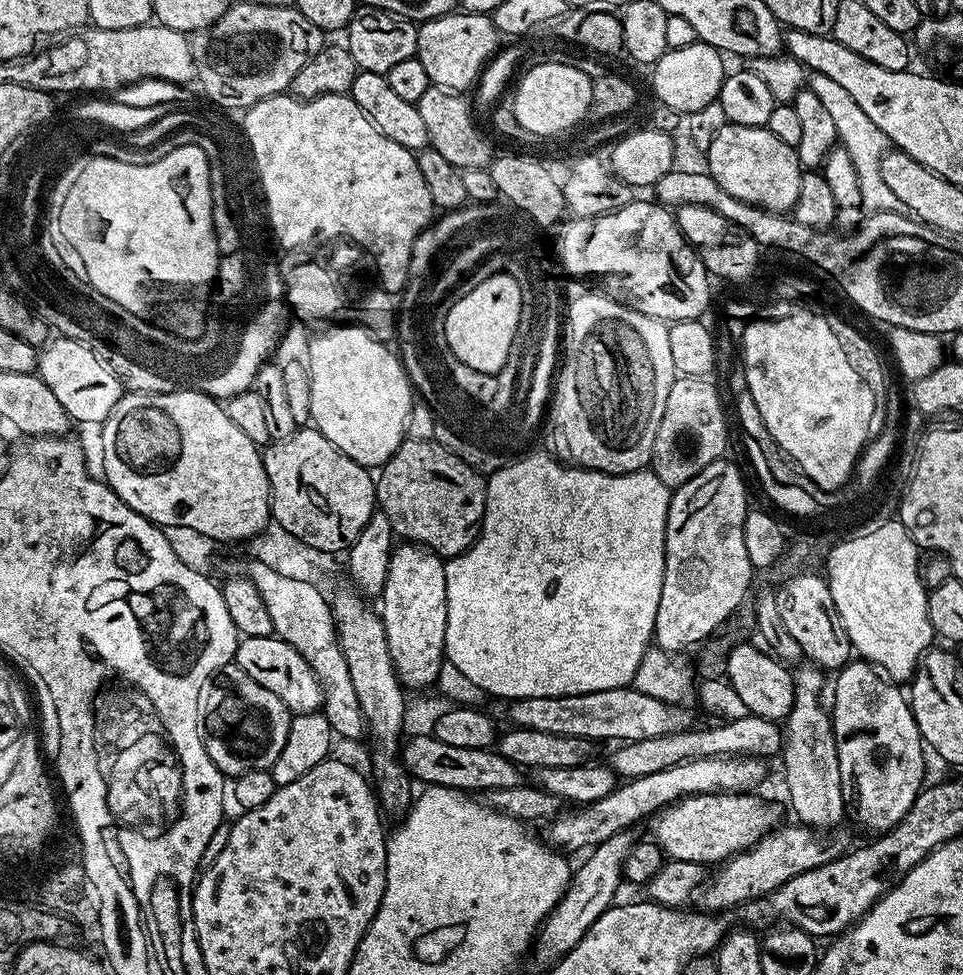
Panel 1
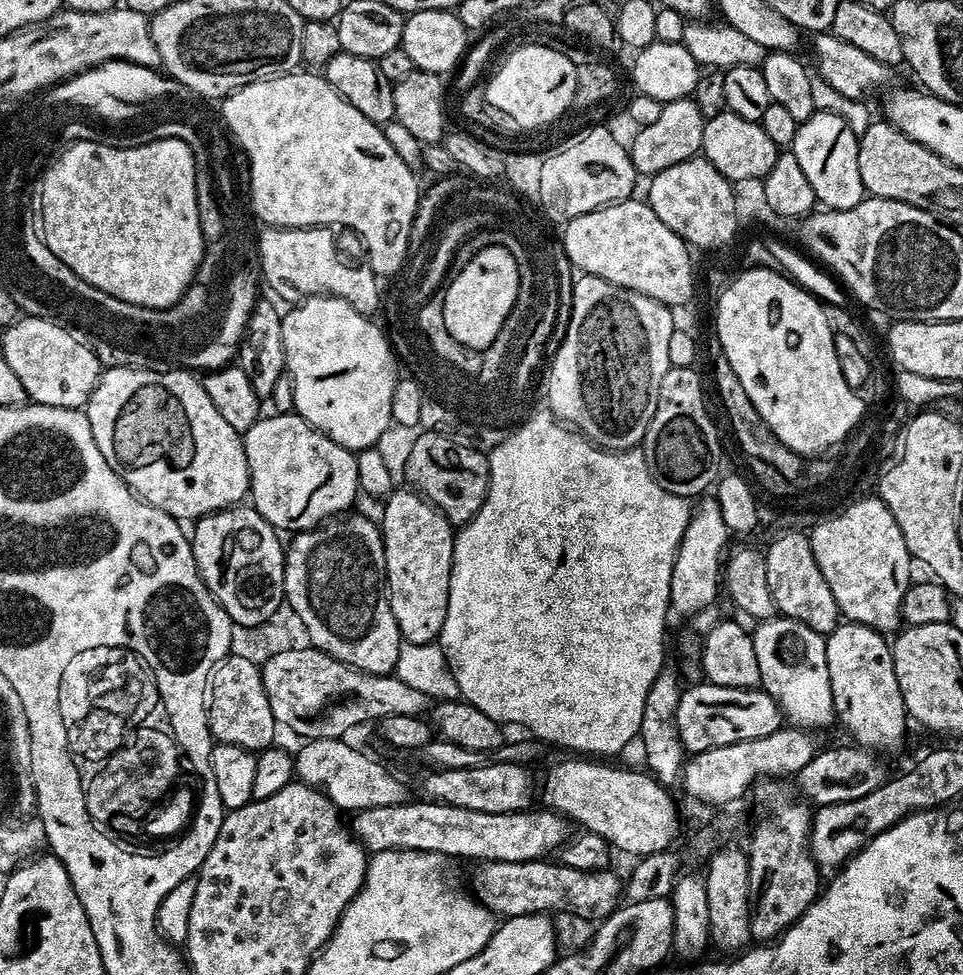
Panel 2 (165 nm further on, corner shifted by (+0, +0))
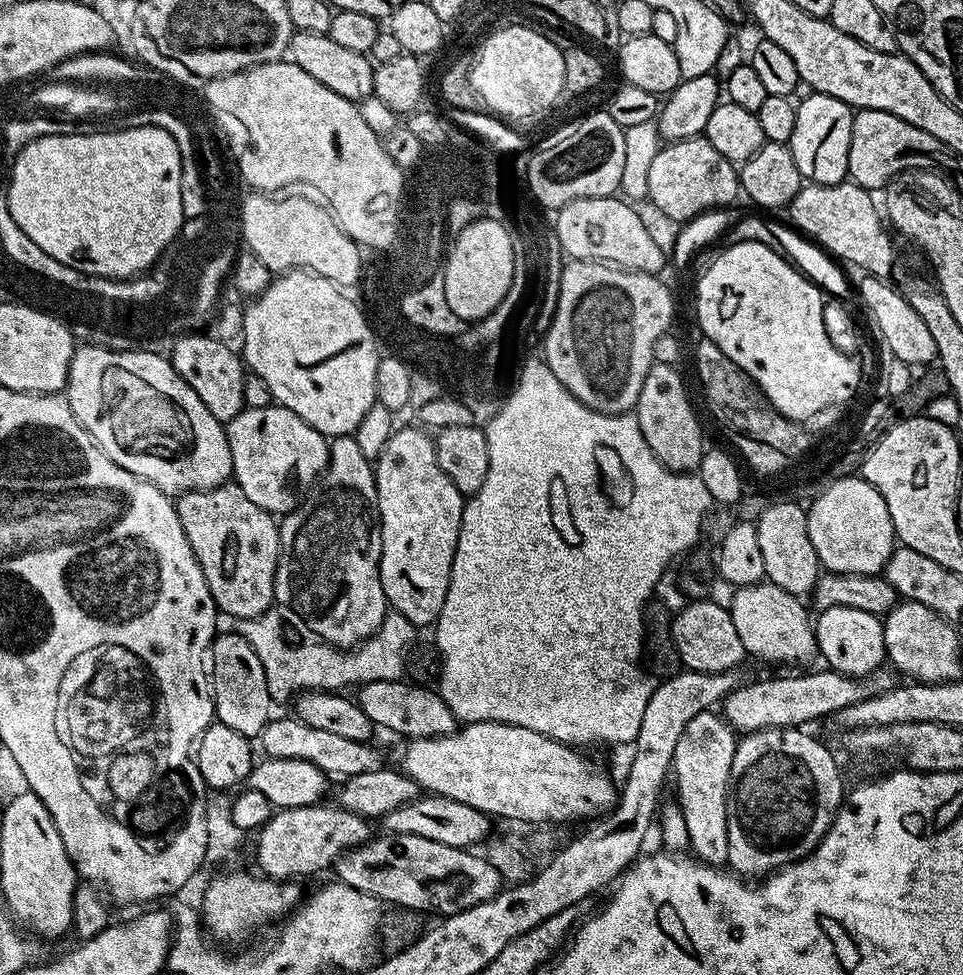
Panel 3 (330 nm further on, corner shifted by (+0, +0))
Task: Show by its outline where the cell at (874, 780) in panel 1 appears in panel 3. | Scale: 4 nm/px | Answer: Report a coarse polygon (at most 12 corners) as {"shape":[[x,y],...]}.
{"shape":[[834,606],[815,617],[833,672],[867,676],[885,663],[883,619]]}

